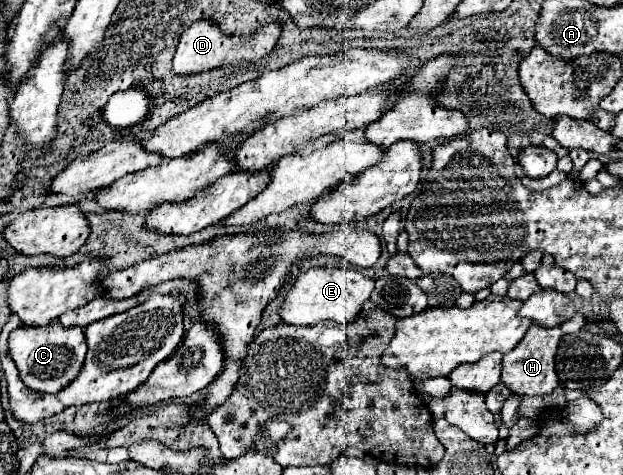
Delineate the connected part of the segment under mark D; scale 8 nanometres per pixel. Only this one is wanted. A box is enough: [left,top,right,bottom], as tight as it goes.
[174,19,282,75]

